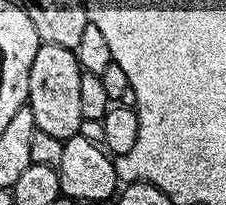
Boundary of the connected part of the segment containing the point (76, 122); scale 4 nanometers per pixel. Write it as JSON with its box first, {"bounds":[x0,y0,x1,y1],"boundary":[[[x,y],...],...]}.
{"bounds":[26,43,85,141],"boundary":[[[41,43],[34,63],[30,63],[30,83],[26,108],[34,111],[34,123],[37,129],[54,135],[54,139],[66,141],[79,134],[85,124],[80,105],[80,85],[82,84],[80,64],[73,50],[57,45]]]}

